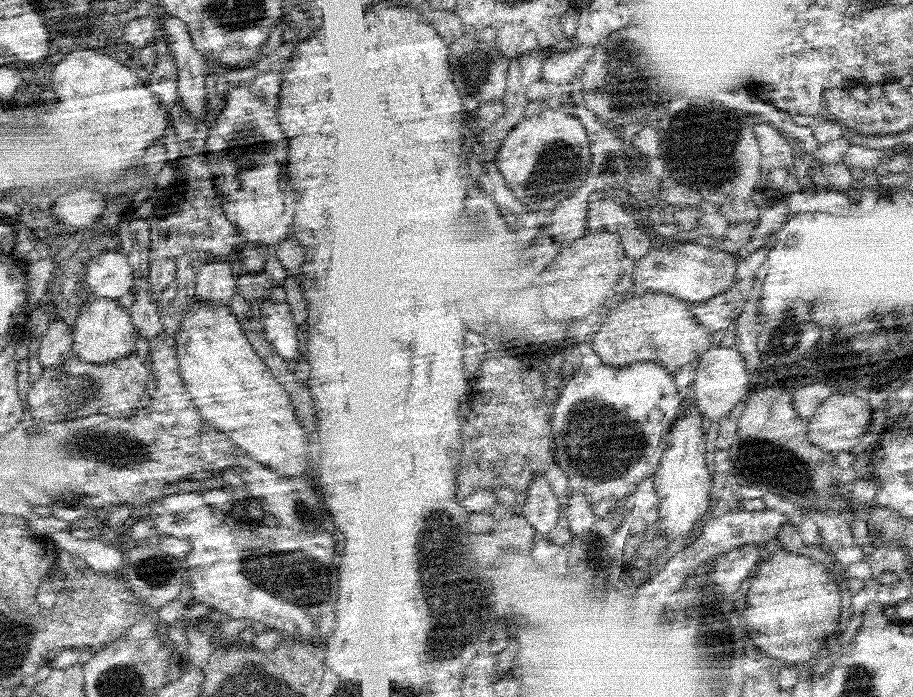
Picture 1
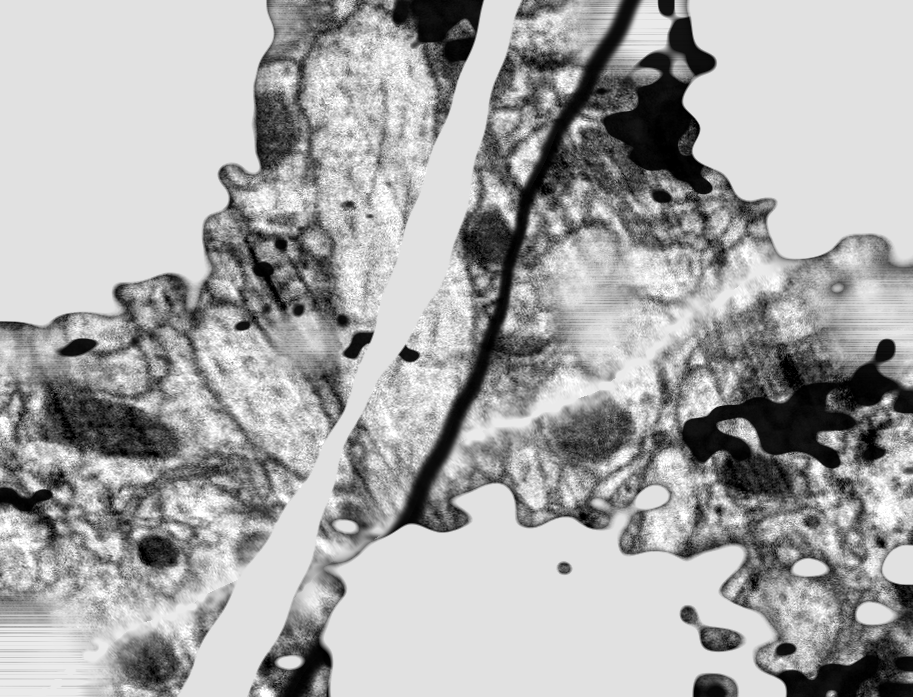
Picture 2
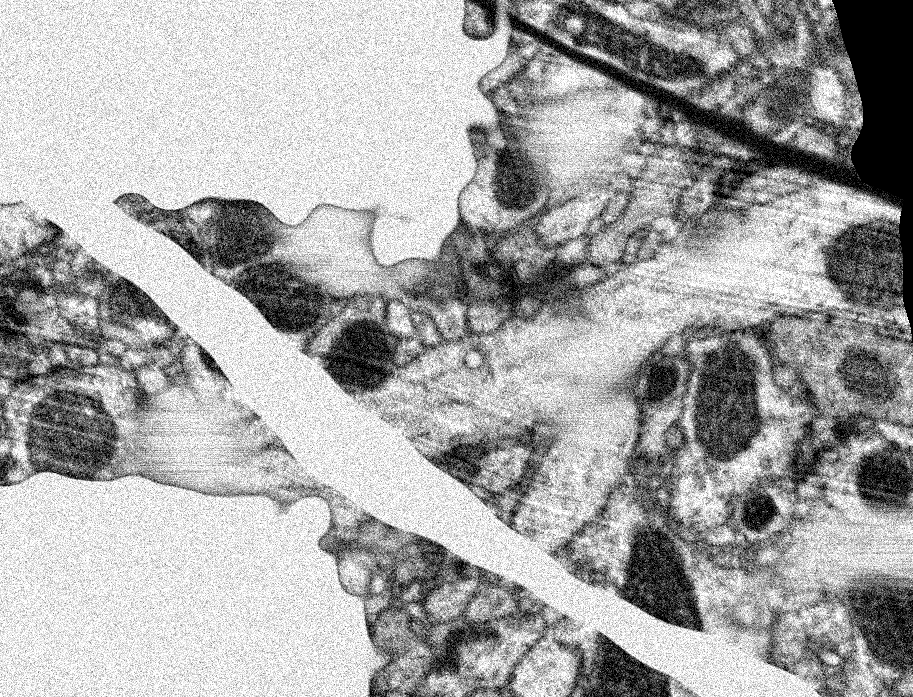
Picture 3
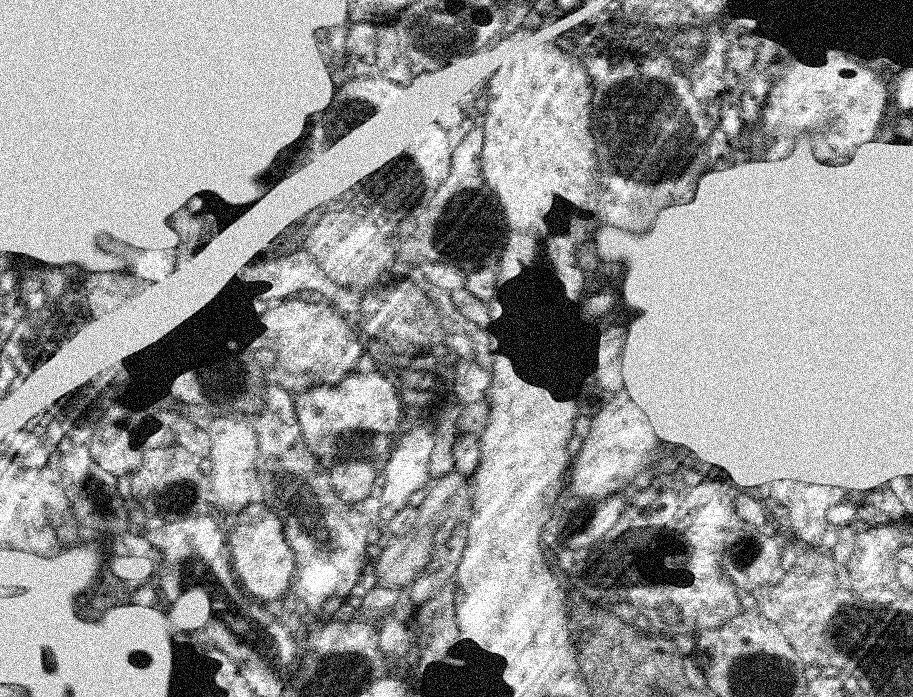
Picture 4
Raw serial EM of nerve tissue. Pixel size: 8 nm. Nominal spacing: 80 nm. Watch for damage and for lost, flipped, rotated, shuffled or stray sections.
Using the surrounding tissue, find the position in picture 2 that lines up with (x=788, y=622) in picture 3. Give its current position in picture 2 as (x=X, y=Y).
(x=33, y=530)

